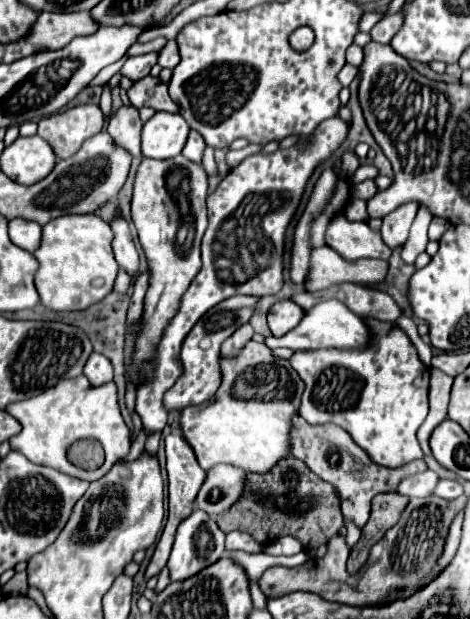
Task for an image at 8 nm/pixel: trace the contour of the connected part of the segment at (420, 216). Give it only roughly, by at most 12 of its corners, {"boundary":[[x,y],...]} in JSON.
{"boundary":[[419,208],[401,258],[415,264],[429,242],[431,212]]}

